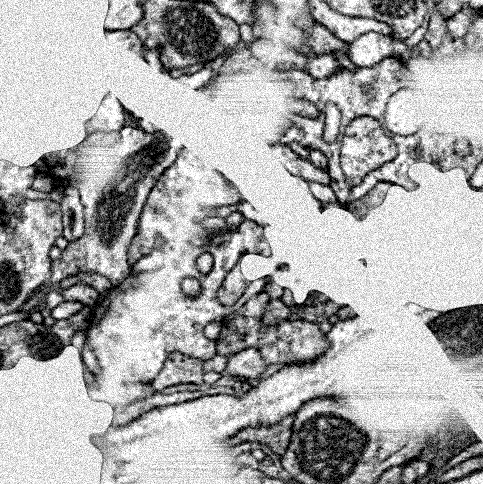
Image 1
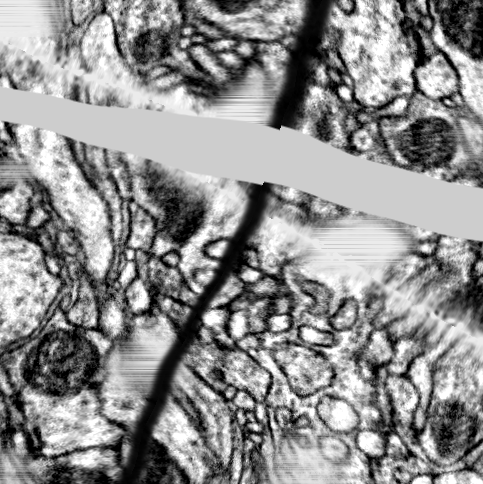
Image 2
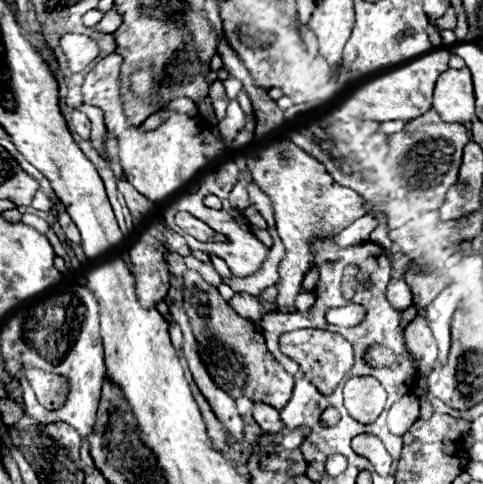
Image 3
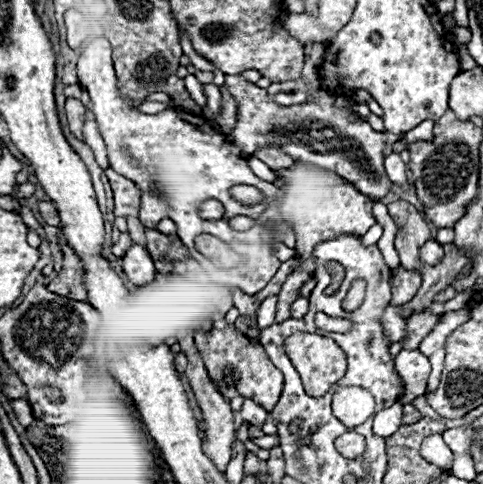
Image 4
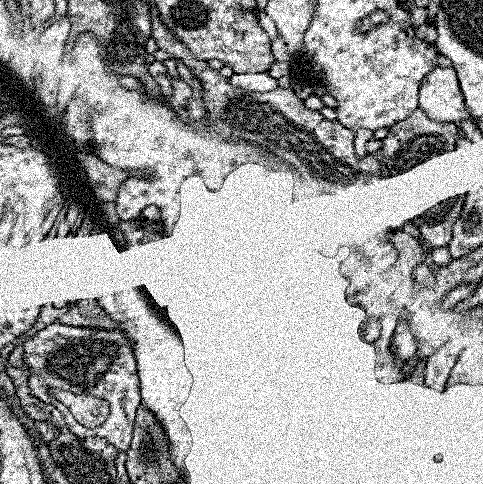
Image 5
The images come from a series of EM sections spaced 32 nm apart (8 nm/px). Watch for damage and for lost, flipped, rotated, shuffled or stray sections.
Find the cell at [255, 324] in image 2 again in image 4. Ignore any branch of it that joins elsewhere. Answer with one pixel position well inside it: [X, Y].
[323, 210]

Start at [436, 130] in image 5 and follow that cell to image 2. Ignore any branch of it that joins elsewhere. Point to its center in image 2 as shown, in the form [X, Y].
[426, 143]

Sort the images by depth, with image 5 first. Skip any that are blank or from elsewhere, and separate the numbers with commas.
5, 3, 1, 4, 2

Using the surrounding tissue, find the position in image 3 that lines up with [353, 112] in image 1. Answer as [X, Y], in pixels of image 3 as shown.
[356, 340]

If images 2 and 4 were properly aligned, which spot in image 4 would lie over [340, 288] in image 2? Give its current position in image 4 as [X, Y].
[352, 268]

